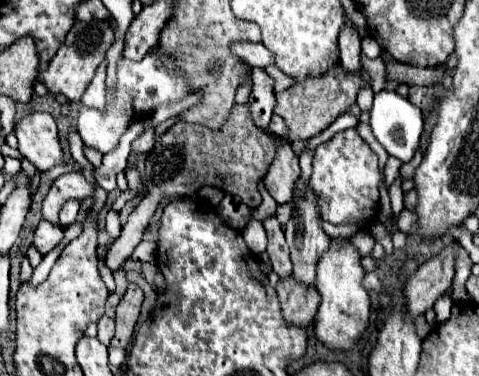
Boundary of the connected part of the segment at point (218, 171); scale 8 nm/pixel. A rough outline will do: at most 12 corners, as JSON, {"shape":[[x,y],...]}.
{"shape":[[235,105],[225,127],[175,123],[147,157],[143,201],[105,265],[141,243],[157,203],[211,185],[259,207],[275,157]]}

